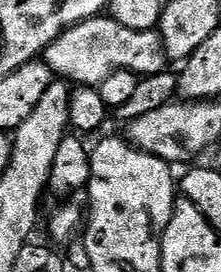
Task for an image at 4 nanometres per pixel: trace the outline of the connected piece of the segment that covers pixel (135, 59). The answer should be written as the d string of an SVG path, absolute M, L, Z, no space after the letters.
M111 16L87 18L74 24L44 49L42 60L57 79L69 78L76 86L99 87L100 83L119 70L128 70L139 76L162 74L166 70L164 41L156 30L134 32L134 28L118 24L118 20Z

